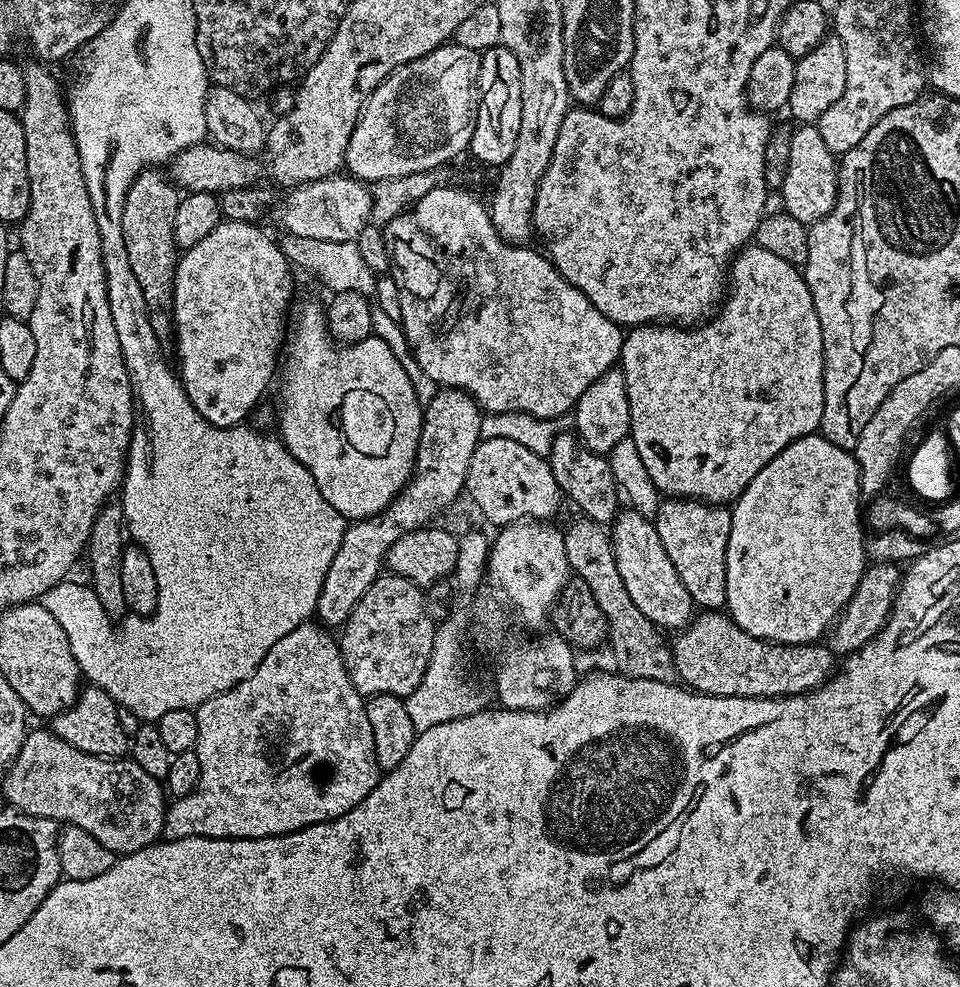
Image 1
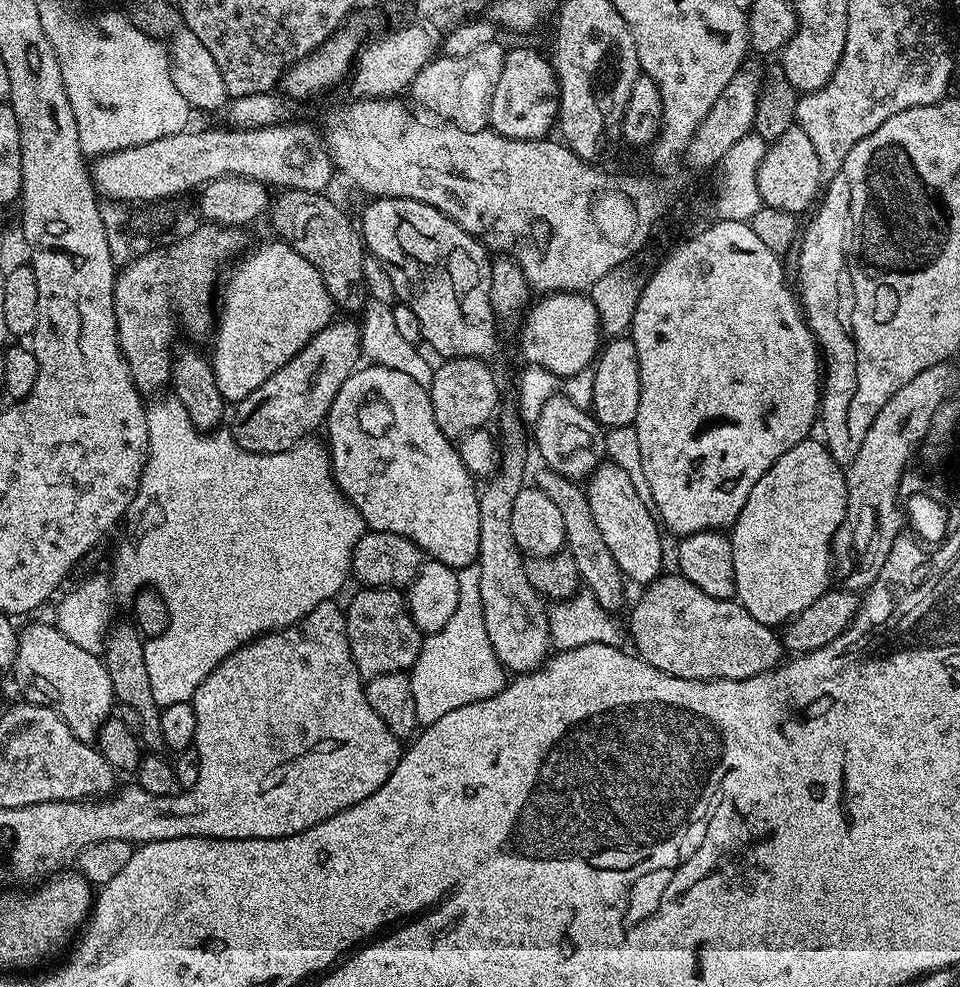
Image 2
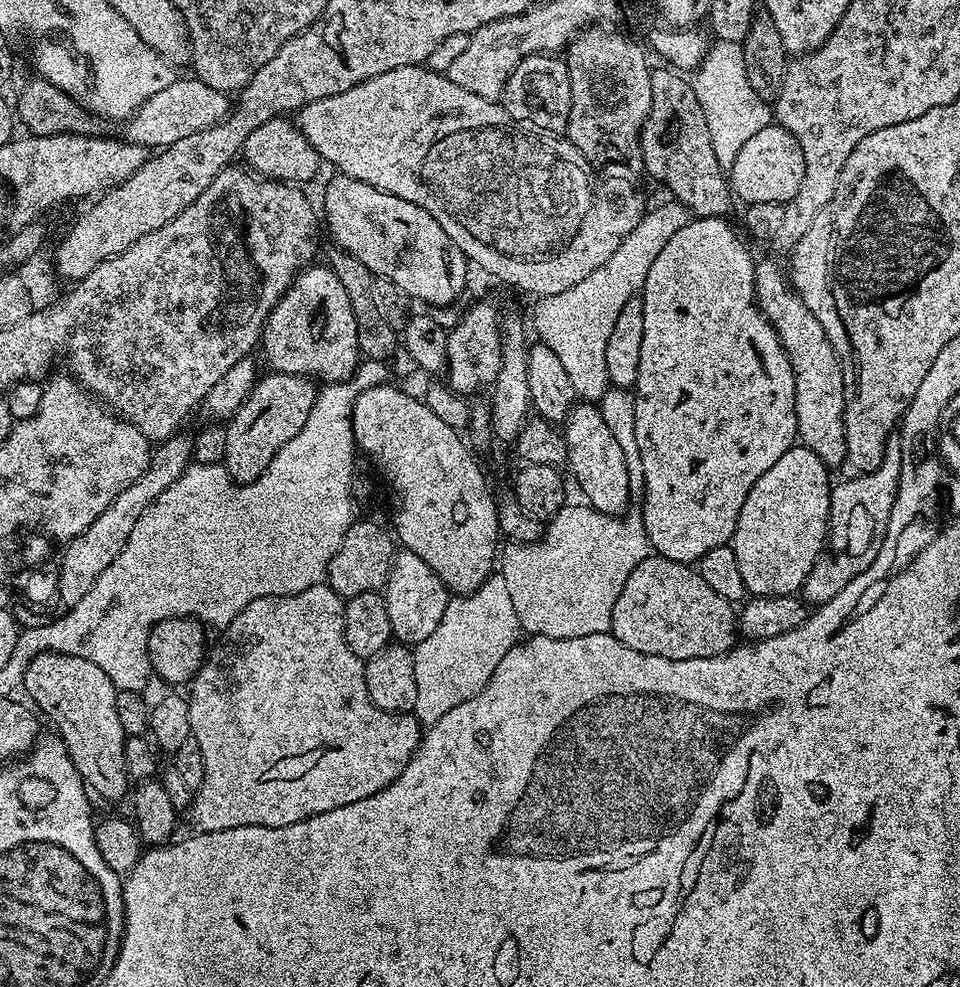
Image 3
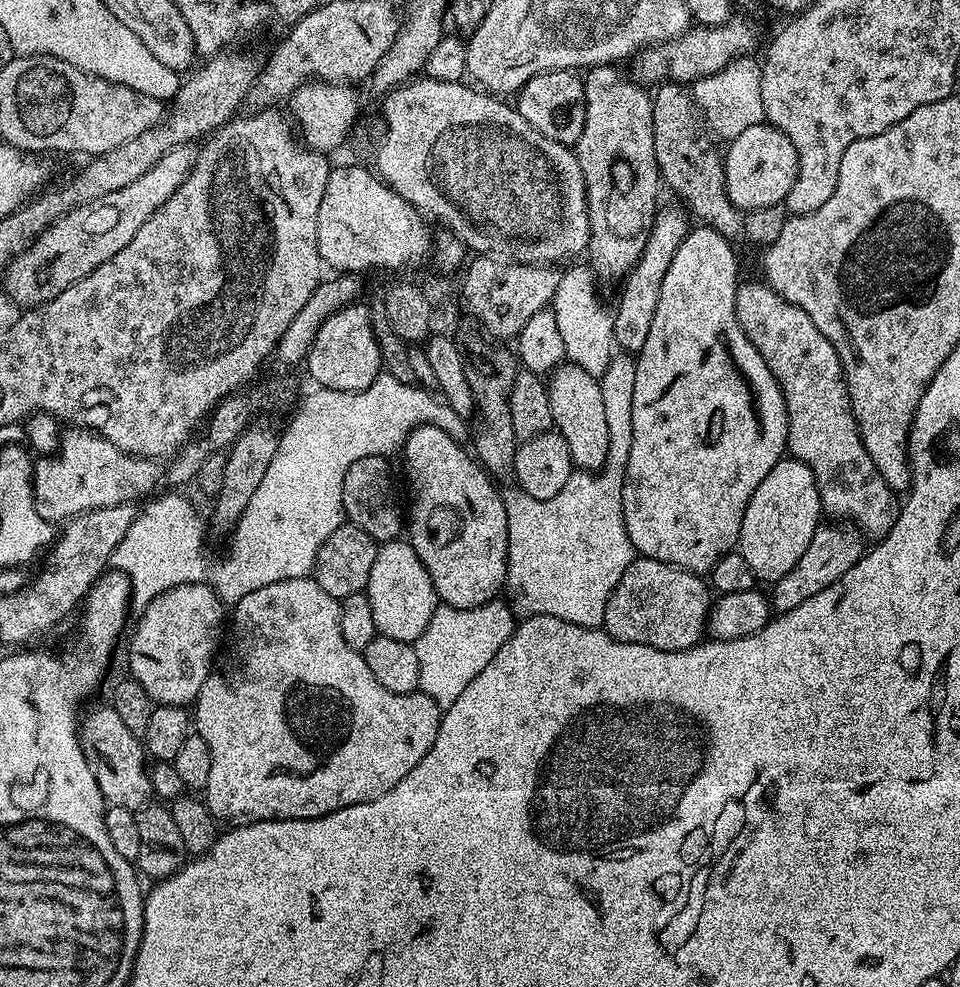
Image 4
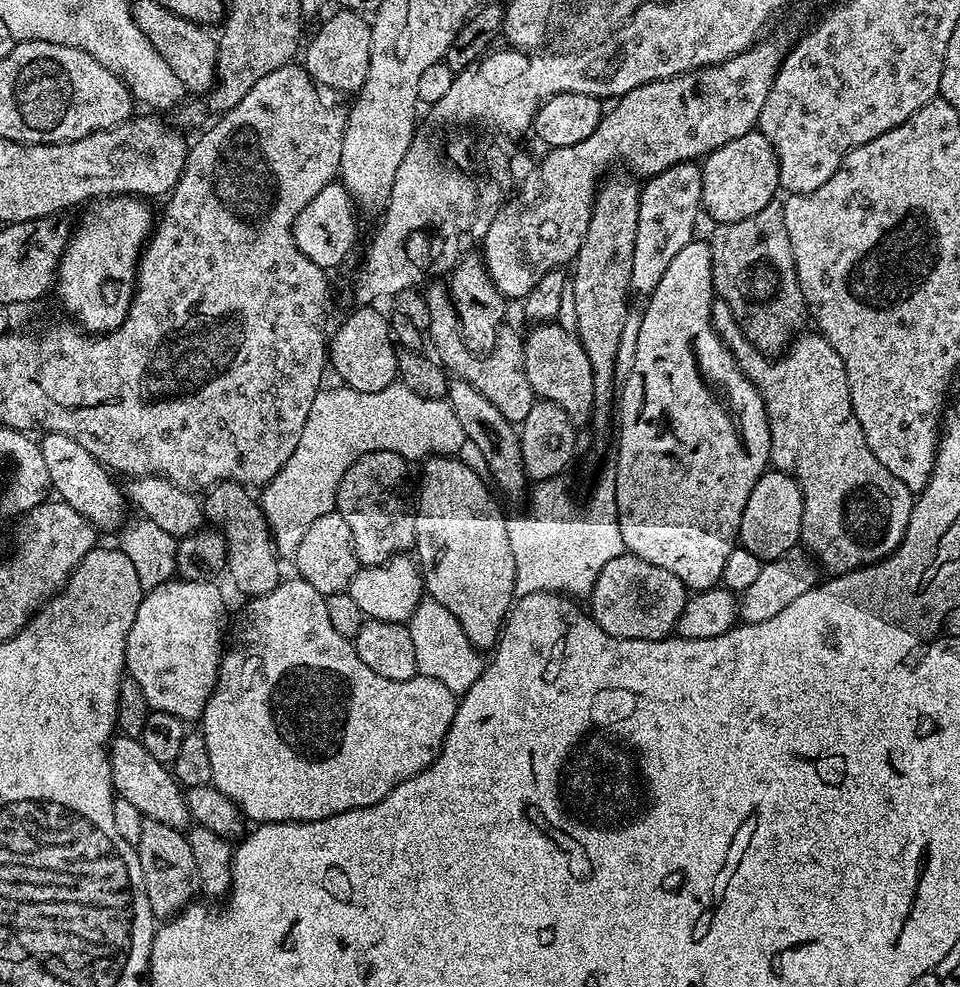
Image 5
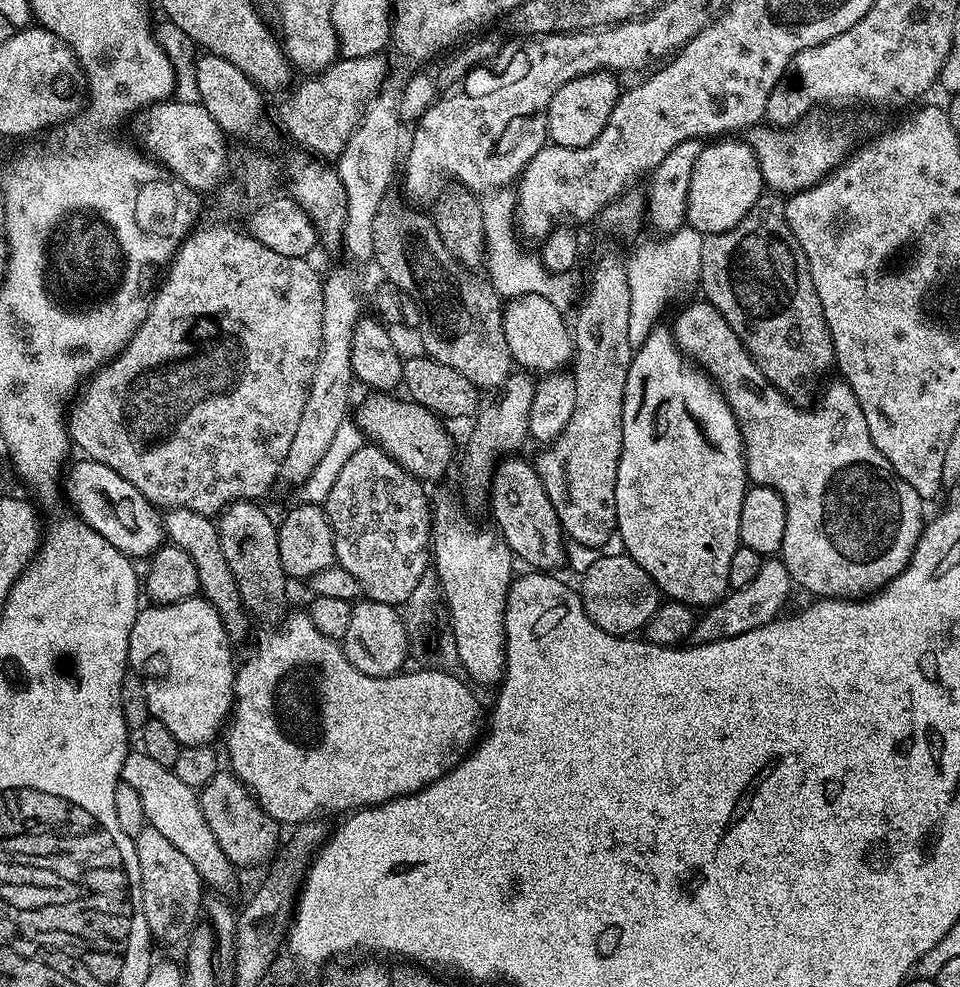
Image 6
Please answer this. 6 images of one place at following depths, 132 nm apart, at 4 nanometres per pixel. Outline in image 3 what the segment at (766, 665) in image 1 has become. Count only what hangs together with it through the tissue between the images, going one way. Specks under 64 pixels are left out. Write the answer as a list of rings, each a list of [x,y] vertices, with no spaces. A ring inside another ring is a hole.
[[[649,554],[645,560],[638,562],[638,566],[634,566],[630,578],[626,578],[626,586],[622,586],[622,594],[618,594],[618,602],[614,602],[610,635],[630,646],[630,650],[654,654],[658,658],[685,660],[723,656],[737,643],[738,612],[733,601],[722,598],[722,594],[702,582],[695,567],[679,564],[665,556]]]

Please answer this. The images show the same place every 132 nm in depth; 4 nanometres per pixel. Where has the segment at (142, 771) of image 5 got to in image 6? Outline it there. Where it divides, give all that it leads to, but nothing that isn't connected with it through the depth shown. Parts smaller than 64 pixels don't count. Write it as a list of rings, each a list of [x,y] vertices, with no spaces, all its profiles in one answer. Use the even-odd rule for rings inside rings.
[[[139,750],[129,751],[120,775],[123,783],[138,790],[138,798],[142,798],[142,810],[148,819],[147,827],[170,838],[171,844],[177,850],[182,850],[186,858],[190,858],[194,870],[198,870],[201,881],[207,887],[209,884],[220,891],[217,893],[228,894],[224,892],[235,886],[238,872],[230,858],[222,854],[222,846],[218,846],[218,840],[214,838],[214,834],[210,834],[210,826],[206,826],[197,789],[186,786],[186,782],[181,782],[171,768],[162,766],[162,762],[154,762],[154,758]]]

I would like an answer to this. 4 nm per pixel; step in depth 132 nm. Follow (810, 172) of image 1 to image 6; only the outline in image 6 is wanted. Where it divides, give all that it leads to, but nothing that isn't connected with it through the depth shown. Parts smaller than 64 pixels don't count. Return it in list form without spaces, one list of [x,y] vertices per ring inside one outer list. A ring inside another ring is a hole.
[[[724,138],[709,144],[712,145],[701,147],[696,155],[686,197],[687,223],[703,234],[725,232],[738,226],[766,188],[756,155],[743,139]]]

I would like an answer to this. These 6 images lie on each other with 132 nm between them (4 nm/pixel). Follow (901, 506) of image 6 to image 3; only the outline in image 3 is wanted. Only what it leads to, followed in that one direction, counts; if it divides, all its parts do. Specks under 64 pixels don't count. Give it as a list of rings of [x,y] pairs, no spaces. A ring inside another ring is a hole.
[[[768,256],[757,263],[754,276],[756,304],[772,324],[780,344],[788,354],[794,374],[794,402],[796,403],[796,434],[799,443],[808,448],[829,466],[843,465],[846,454],[844,429],[844,365],[834,350],[822,322],[806,310],[806,302],[792,289],[786,268],[774,257]]]

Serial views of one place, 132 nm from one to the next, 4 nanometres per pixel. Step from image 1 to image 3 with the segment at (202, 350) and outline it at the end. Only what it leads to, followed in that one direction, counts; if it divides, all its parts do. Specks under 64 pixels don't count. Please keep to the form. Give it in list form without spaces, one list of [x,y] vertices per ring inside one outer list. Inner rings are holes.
[[[309,266],[303,269],[268,315],[262,337],[264,360],[272,372],[306,376],[320,382],[348,380],[356,368],[356,363],[361,363],[362,360],[358,346],[358,322],[354,322],[354,310],[350,310],[350,297],[346,294],[342,282],[338,282],[338,274],[334,274],[327,266],[316,267]]]

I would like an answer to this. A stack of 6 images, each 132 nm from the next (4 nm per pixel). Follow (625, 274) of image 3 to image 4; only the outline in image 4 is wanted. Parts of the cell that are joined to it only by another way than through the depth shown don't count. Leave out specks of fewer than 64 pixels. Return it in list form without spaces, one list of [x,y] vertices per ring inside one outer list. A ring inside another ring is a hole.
[[[573,263],[571,266],[573,268],[568,268],[568,269],[563,269],[563,271],[560,272],[560,281],[558,282],[558,286],[556,287],[556,292],[552,296],[552,302],[551,302],[551,309],[552,313],[554,314],[554,322],[558,322],[558,334],[562,334],[562,346],[564,347],[564,354],[565,357],[571,363],[574,363],[578,365],[582,370],[586,370],[586,374],[590,374],[591,376],[599,378],[604,371],[606,370],[606,366],[609,364],[609,362],[612,360],[613,355],[614,355],[614,341],[612,338],[612,318],[613,318],[613,313],[610,311],[609,305],[608,308],[604,304],[600,304],[600,300],[598,297],[596,297],[596,284],[598,285],[598,280],[597,277],[594,275],[591,267],[585,266],[583,263],[576,264]]]

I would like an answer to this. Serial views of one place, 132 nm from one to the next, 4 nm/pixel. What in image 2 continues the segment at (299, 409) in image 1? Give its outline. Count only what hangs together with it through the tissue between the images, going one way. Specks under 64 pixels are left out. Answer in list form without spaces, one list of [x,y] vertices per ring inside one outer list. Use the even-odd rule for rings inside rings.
[[[369,363],[366,366],[368,368],[364,367],[357,367],[356,371],[350,374],[350,378],[346,378],[346,382],[342,382],[342,390],[338,390],[338,398],[334,398],[326,421],[326,429],[328,428],[326,447],[332,461],[332,477],[336,480],[336,487],[340,489],[340,495],[345,496],[356,507],[358,514],[362,514],[365,525],[369,529],[405,536],[407,540],[413,540],[420,547],[420,551],[431,559],[444,563],[455,570],[465,568],[468,564],[477,563],[478,502],[480,501],[478,484],[472,472],[462,462],[459,447],[446,434],[442,434],[442,430],[438,430],[438,422],[434,422],[434,406],[428,397],[428,389],[420,386],[418,382],[400,370],[388,369],[384,365],[373,363]]]

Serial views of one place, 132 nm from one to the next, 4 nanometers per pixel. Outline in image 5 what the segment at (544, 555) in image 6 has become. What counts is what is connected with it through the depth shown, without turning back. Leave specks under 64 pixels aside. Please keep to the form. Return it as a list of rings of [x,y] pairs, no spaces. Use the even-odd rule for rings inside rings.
[[[459,378],[449,379],[446,399],[448,405],[454,410],[454,414],[458,414],[458,422],[462,422],[462,430],[470,441],[471,447],[473,444],[480,451],[480,456],[484,459],[485,466],[488,467],[487,475],[490,480],[490,475],[492,475],[491,483],[497,489],[500,487],[504,492],[522,491],[524,484],[529,483],[529,479],[524,472],[519,431],[502,416],[497,406],[488,401],[478,390],[474,390],[470,382]]]

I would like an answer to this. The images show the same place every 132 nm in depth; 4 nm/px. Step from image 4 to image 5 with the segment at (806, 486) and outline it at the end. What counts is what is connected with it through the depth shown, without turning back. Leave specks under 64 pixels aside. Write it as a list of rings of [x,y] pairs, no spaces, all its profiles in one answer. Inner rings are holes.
[[[765,470],[754,490],[750,490],[746,510],[742,510],[739,547],[750,550],[750,554],[762,562],[777,560],[782,554],[793,551],[800,544],[803,505],[802,490],[794,478],[785,472]]]

